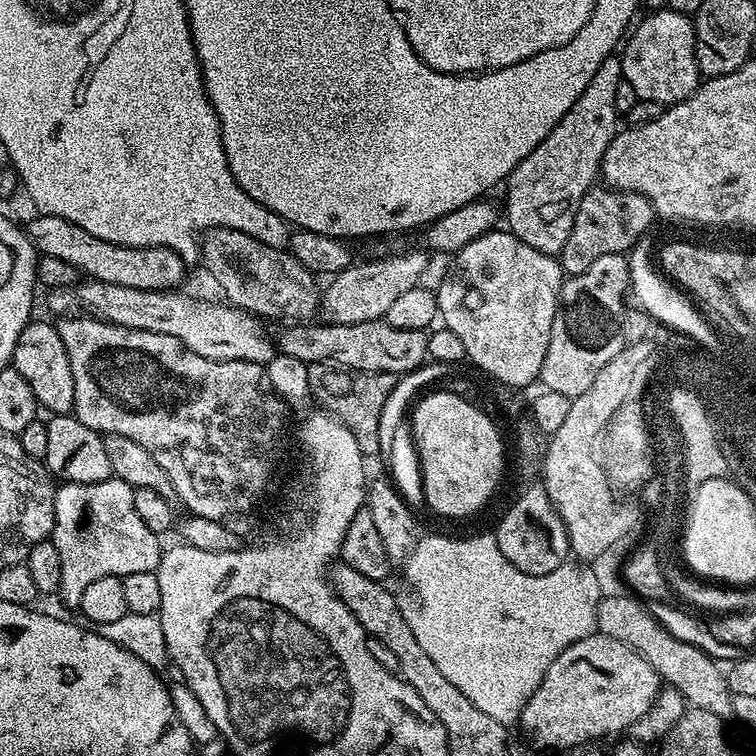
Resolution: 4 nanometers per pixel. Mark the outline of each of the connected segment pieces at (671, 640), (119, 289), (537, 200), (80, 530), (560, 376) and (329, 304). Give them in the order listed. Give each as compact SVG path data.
M606 594L601 597L596 611L597 631L603 636L630 645L644 656L654 666L661 681L677 689L691 707L707 710L710 714L718 714L723 720L731 719L734 715L733 695L729 690L727 673L723 667L698 647L678 640L657 621L645 603L633 595L627 595Z
M85 279L71 288L53 288L47 293L48 308L52 312L68 314L73 310L85 313L110 324L121 324L134 330L150 330L154 334L170 334L178 338L194 354L218 362L254 362L266 366L278 355L277 345L268 337L261 317L234 308L227 302L195 300L184 290L134 290L130 286L114 286L114 282Z
M613 54L598 66L594 78L590 78L590 86L582 90L578 102L570 106L570 110L562 119L556 123L554 130L514 166L514 170L508 175L506 187L508 187L508 197L502 204L502 212L508 215L507 231L513 232L526 246L534 246L547 256L556 256L566 246L566 238L570 238L570 226L574 226L574 214L578 210L578 202L587 194L588 189L597 183L600 176L600 163L610 146L610 142L615 138L618 125L618 113L615 110L614 98L618 91L618 84L622 79L622 66L619 55Z
M118 479L93 484L61 483L54 502L54 530L52 544L62 558L62 582L58 593L72 607L79 609L82 590L94 578L138 574L138 570L155 572L160 567L161 537L138 518L134 510L133 488Z
M606 254L592 263L590 270L568 276L560 285L554 326L550 330L546 358L538 377L547 391L575 398L590 390L594 378L598 378L598 370L602 370L614 354L621 352L626 343L623 300L629 292L628 257L624 254Z
M427 251L400 252L397 256L384 256L381 260L364 260L361 264L352 262L348 268L333 275L323 285L319 311L329 324L353 324L382 320L386 310L405 290L417 287L428 268Z

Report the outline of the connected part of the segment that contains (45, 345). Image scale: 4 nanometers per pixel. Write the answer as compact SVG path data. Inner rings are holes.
M29 322L18 334L18 342L14 346L11 367L26 378L30 390L34 390L34 398L41 409L48 414L68 414L74 409L74 374L70 370L70 358L66 358L66 346L62 346L62 338L58 334L56 324L36 324Z

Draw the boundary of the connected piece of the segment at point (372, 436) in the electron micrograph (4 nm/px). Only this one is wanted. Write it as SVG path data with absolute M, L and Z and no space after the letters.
M327 364L308 365L308 390L311 399L321 404L323 411L331 416L358 442L358 450L366 458L381 455L379 446L378 424L381 421L382 408L394 390L398 381L394 372L355 372L352 368Z

